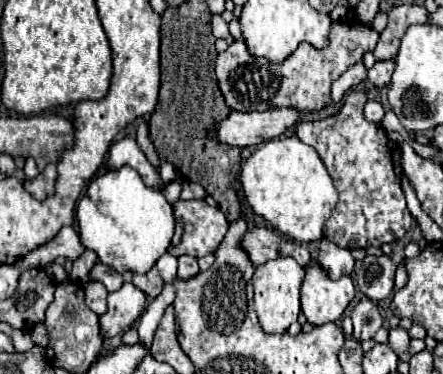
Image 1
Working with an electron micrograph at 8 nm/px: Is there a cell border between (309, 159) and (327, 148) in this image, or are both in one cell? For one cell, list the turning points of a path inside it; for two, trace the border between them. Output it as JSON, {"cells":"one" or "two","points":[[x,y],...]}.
{"cells":"two","points":[[294,132],[303,143],[314,147],[317,153],[319,153],[319,157],[323,160],[338,193],[338,203],[334,208]]}

